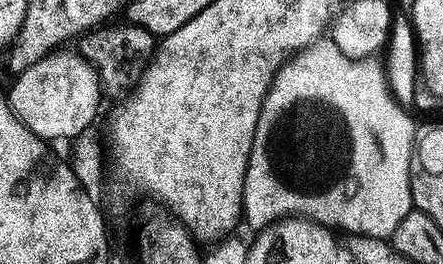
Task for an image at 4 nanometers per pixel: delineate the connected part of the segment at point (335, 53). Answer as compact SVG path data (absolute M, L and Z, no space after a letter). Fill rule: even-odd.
M315 41L303 47L274 76L258 114L260 131L254 134L244 177L244 219L266 219L271 224L279 217L305 217L351 235L368 235L372 239L393 236L396 225L412 210L410 155L414 152L416 123L406 111L409 110L391 95L383 64L377 58L353 59L340 53L333 41ZM296 99L308 111L314 111L314 107L338 107L344 111L354 137L350 157L346 149L336 163L328 163L328 149L294 151L294 141L284 121L280 129L274 127L274 121ZM272 139L282 149L276 147L276 157L270 165L266 145Z

